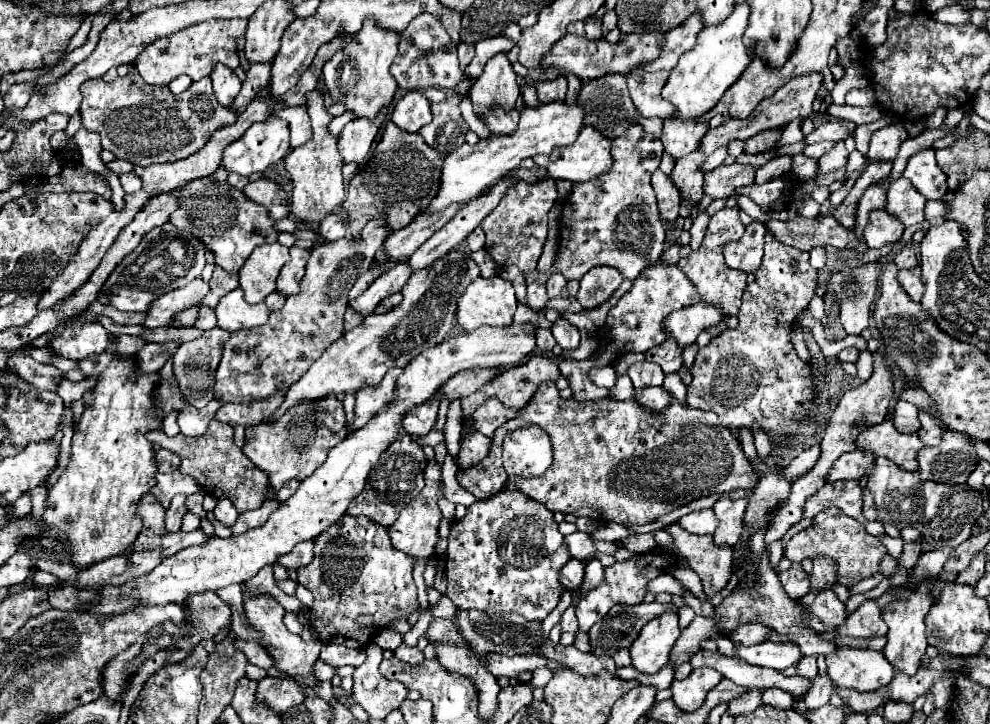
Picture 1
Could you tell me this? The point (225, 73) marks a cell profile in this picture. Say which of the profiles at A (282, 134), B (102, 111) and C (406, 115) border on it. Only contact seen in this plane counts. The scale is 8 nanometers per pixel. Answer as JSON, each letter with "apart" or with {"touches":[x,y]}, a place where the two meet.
{"A":"apart","B":{"touches":[215,95]},"C":"apart"}

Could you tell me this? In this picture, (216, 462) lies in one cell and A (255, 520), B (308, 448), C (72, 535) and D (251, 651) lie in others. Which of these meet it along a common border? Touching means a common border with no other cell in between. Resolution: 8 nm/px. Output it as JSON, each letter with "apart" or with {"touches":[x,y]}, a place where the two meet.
{"A":{"touches":[254,508]},"B":{"touches":[256,466]},"C":{"touches":[149,431]},"D":"apart"}

